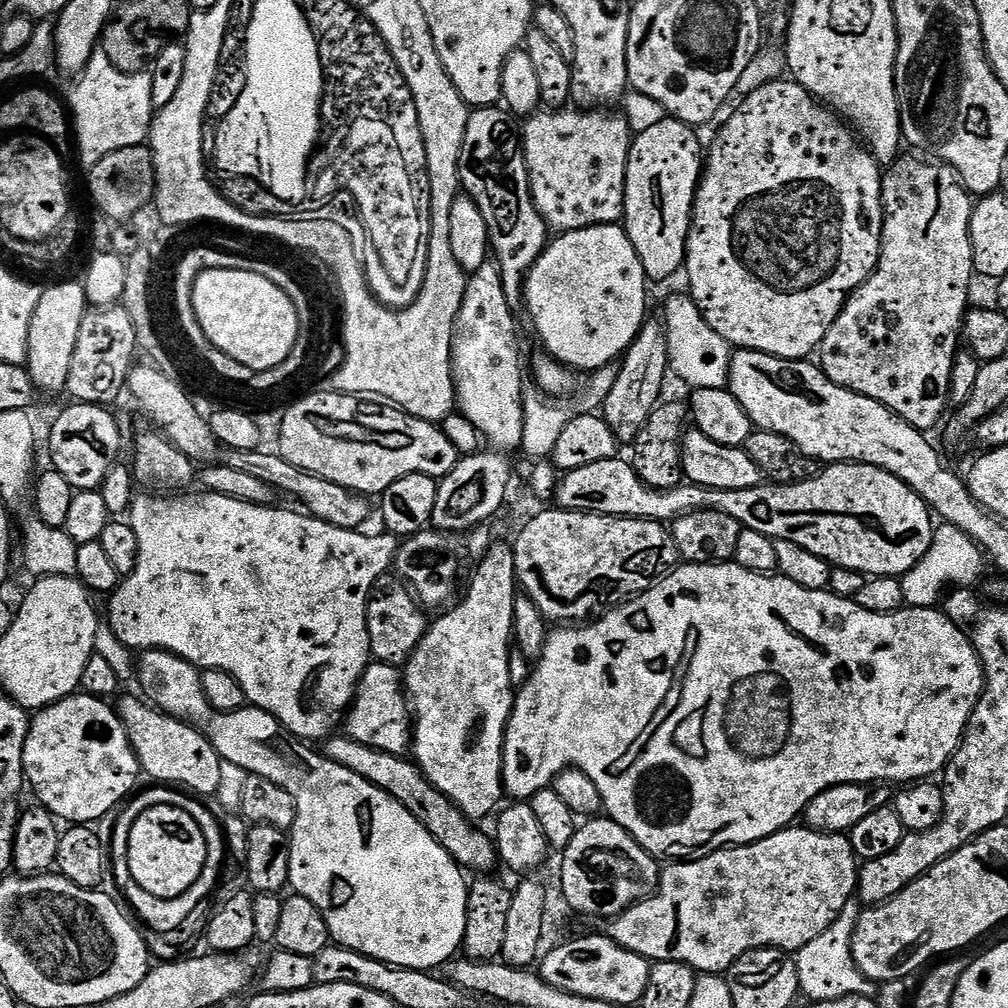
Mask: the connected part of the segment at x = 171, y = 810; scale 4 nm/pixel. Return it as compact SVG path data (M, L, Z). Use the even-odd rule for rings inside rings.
M158 805L146 810L130 830L126 857L130 880L157 898L174 899L196 882L206 865L207 844L198 822L174 805Z

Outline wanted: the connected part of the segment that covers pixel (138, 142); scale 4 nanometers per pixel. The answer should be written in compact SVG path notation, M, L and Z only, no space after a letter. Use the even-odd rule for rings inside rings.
M102 46L96 48L77 79L72 108L70 104L74 138L78 140L85 169L91 170L103 158L118 150L143 147L147 143L156 113L151 97L152 81L151 71L122 72L106 57Z

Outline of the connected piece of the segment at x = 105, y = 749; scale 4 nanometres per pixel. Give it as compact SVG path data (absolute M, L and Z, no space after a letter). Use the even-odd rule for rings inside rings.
M73 694L64 700L41 708L32 716L30 734L24 751L24 779L37 796L39 807L50 810L57 821L68 826L92 826L107 812L115 813L137 791L142 769L130 738L120 720L119 711L96 696Z

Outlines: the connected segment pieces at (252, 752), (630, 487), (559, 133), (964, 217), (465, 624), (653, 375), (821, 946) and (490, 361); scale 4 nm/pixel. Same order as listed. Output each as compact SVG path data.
M155 650L146 652L138 660L138 681L140 680L141 688L139 691L160 711L166 712L170 716L175 716L177 720L191 724L193 728L200 729L204 737L214 746L214 750L220 756L221 761L234 762L237 766L244 767L253 776L270 778L270 782L274 782L274 786L282 786L282 790L286 790L286 794L290 794L294 798L296 817L294 818L294 826L290 830L292 845L290 846L290 878L288 882L291 891L295 895L310 898L310 902L314 902L314 906L318 906L318 910L322 910L322 918L326 918L329 937L339 947L361 952L364 956L380 960L383 964L392 964L396 968L436 970L439 964L441 966L447 965L461 951L464 935L466 934L466 910L468 909L469 881L464 880L465 873L460 865L453 860L452 855L428 833L426 826L422 826L422 822L418 822L418 818L414 818L414 814L410 814L410 810L406 810L406 806L402 806L390 794L378 790L378 786L366 782L366 778L346 770L346 766L338 766L338 762L330 762L317 749L315 752L312 749L315 747L309 746L299 736L292 735L284 725L278 723L264 708L245 706L245 708L237 712L214 710L202 690L200 673L201 669L195 668L190 662L186 662L169 652L157 652Z
M617 458L615 460L607 460L606 462L590 462L590 466L578 466L578 470L570 470L569 472L563 473L559 477L554 493L554 500L557 500L560 503L557 505L566 512L592 512L596 516L626 516L634 520L658 520L663 522L671 522L679 518L679 516L686 515L688 512L697 512L703 508L718 510L724 514L730 514L730 518L737 520L741 528L758 530L758 534L766 534L774 541L785 540L786 542L798 542L798 546L802 546L802 550L810 550L810 554L818 554L818 558L822 558L826 563L838 568L861 572L865 578L871 578L873 576L894 576L901 578L912 567L918 565L918 562L922 561L923 555L930 549L934 531L934 513L922 497L914 494L914 490L910 490L910 486L906 486L906 482L894 478L894 474L890 474L878 466L845 462L842 464L828 464L825 469L825 472L824 469L817 471L815 476L811 476L808 480L797 480L795 484L762 482L756 488L751 488L750 490L700 488L697 484L689 484L687 482L681 482L678 487L671 488L670 490L658 490L652 489L650 486L644 484L642 478L638 476L633 465L627 459L624 461L623 458Z
M572 106L563 110L540 110L523 121L524 128L522 124L524 161L530 173L528 188L536 209L556 234L599 224L620 224L624 214L626 166L634 136L628 131L628 124L619 111L592 111L596 110L577 110Z
M901 155L883 173L884 237L880 261L871 278L848 297L834 326L830 326L818 349L818 364L838 386L874 398L910 426L929 430L945 419L944 411L950 408L950 378L956 353L962 348L960 331L974 277L970 242L974 200L950 165L916 156Z
M493 543L488 553L481 556L471 573L472 585L468 588L468 593L464 596L464 601L457 606L453 612L448 612L445 616L433 619L428 626L428 633L422 638L420 645L414 649L402 668L404 677L404 691L410 701L410 712L414 717L414 727L410 732L410 752L414 757L414 763L420 767L422 774L430 781L435 788L442 790L454 806L463 810L465 816L473 822L484 822L488 815L495 813L501 807L500 799L505 799L504 791L504 735L508 729L508 719L512 713L514 703L514 689L510 682L510 654L514 650L514 637L512 635L512 623L514 622L514 602L518 595L518 581L516 579L516 563L514 562L515 547L511 543Z
M658 318L645 319L636 340L624 354L620 365L618 379L606 398L602 415L604 421L612 427L612 433L621 445L632 446L638 438L639 431L646 426L656 405L661 403L660 391L664 388L664 375L669 375L668 365L668 329L665 321Z
M853 898L842 906L838 918L814 938L814 942L806 942L794 954L796 969L798 970L798 982L800 983L801 993L809 996L813 1002L822 1000L841 1000L847 996L867 996L875 997L878 992L877 981L866 978L862 970L854 962L852 953L852 939L854 938L854 926L858 922L862 911L859 899Z
M484 263L468 276L452 346L458 410L470 418L485 441L500 452L512 452L524 443L526 368L520 365L520 336L516 333L516 316L512 308L514 304L504 289L499 264Z

